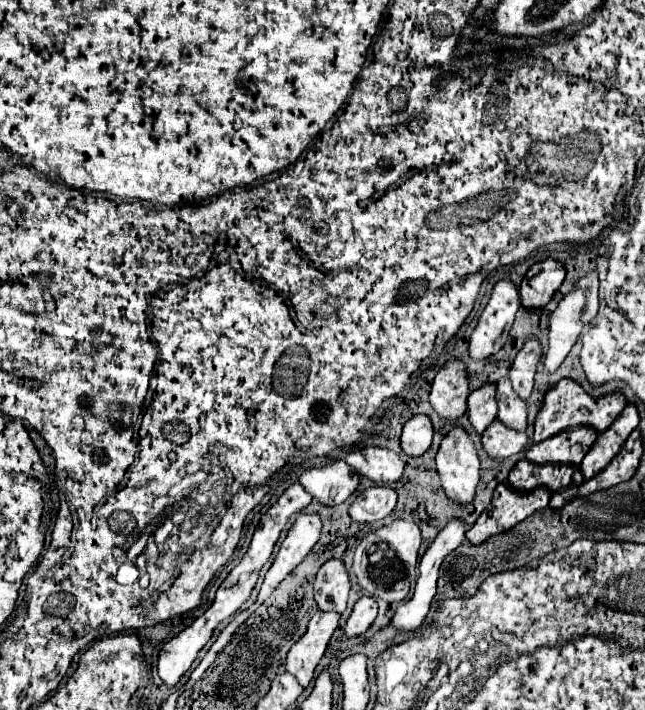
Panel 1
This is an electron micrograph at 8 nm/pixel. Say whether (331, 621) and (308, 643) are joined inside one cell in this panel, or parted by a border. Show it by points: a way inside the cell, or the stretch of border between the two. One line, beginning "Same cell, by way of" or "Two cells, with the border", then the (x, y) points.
Same cell, by way of (318, 629)

